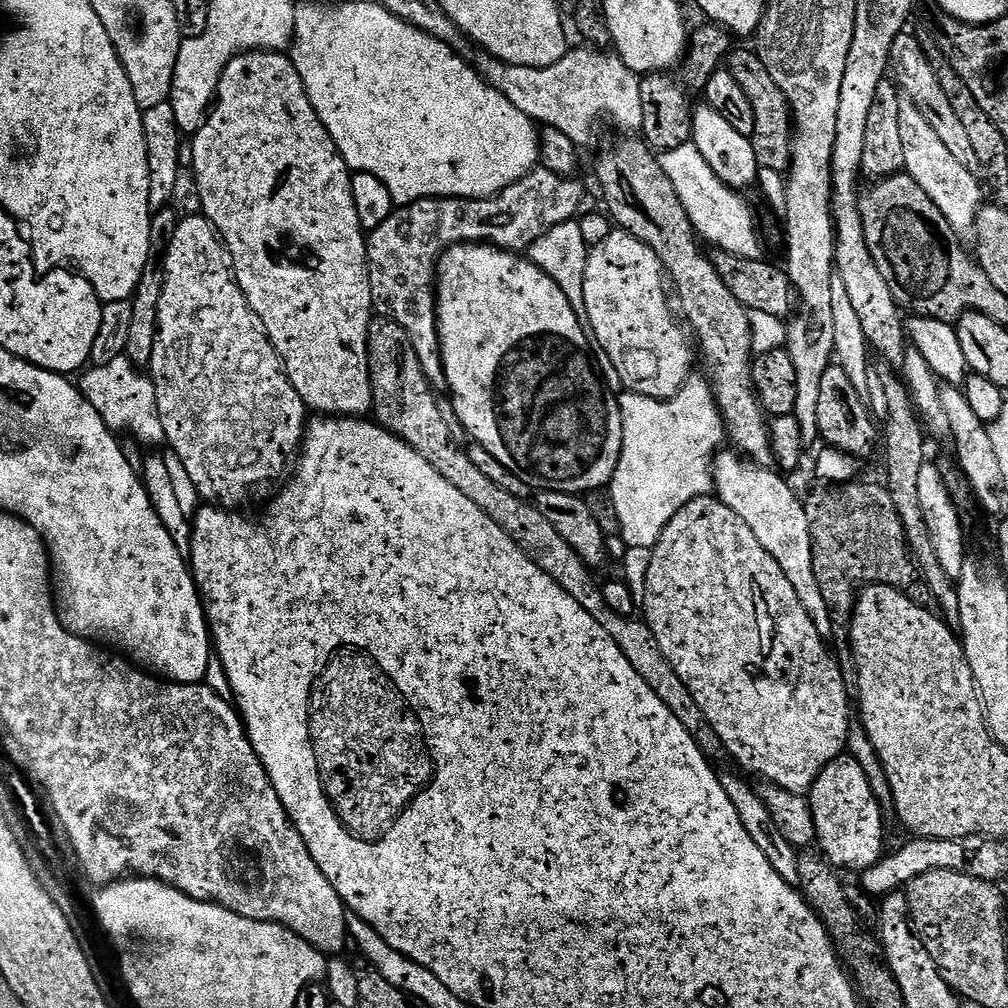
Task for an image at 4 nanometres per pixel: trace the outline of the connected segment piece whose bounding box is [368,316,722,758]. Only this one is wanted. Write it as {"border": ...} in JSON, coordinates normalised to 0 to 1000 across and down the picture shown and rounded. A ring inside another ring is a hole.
{"border":[[[373,313],[365,324],[365,366],[372,420],[415,446],[415,450],[426,456],[431,466],[435,466],[435,470],[438,470],[438,474],[442,474],[450,486],[458,486],[458,490],[462,490],[462,494],[466,494],[466,498],[470,498],[478,510],[494,518],[500,529],[528,555],[530,562],[546,569],[546,573],[550,573],[550,577],[554,577],[554,581],[558,581],[558,585],[562,585],[562,589],[565,589],[565,593],[569,593],[569,597],[573,597],[573,601],[586,609],[599,622],[601,629],[613,637],[613,645],[621,649],[621,657],[625,657],[625,661],[633,665],[637,677],[641,677],[641,681],[645,681],[645,685],[649,685],[649,688],[661,696],[665,708],[669,708],[669,712],[673,712],[673,716],[685,724],[699,750],[709,752],[715,749],[716,739],[712,728],[704,720],[700,708],[692,704],[692,696],[688,696],[688,688],[681,685],[681,677],[673,673],[661,649],[657,649],[653,633],[649,633],[649,625],[645,625],[638,614],[609,609],[609,605],[601,601],[596,580],[591,580],[587,572],[590,571],[588,564],[577,558],[577,554],[569,550],[569,542],[565,542],[565,538],[562,538],[562,534],[550,526],[550,518],[546,518],[546,514],[542,514],[542,510],[538,510],[538,506],[534,506],[528,496],[510,494],[510,490],[498,486],[498,482],[490,482],[490,478],[486,478],[486,474],[482,474],[482,470],[478,470],[478,466],[466,458],[463,447],[452,441],[453,434],[446,427],[444,418],[438,415],[438,398],[426,381],[415,359],[415,351],[411,351],[411,343],[405,338],[405,332],[392,317]]]}

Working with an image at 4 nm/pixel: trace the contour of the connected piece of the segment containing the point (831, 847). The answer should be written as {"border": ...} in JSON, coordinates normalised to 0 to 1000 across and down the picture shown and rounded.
{"border":[[[843,748],[827,752],[812,768],[804,787],[810,820],[810,837],[819,852],[830,862],[866,861],[878,848],[877,810],[871,792],[859,772],[859,764]]]}

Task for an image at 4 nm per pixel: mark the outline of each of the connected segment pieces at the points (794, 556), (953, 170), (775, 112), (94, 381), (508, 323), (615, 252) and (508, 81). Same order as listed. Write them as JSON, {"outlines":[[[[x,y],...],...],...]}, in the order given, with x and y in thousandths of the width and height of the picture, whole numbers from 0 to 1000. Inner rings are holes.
{"outlines":[[[[729,446],[711,447],[706,458],[706,478],[709,491],[744,526],[748,526],[748,534],[760,542],[762,549],[776,562],[776,569],[784,573],[784,581],[788,581],[788,589],[800,601],[800,609],[812,621],[812,629],[818,633],[825,631],[823,605],[819,605],[819,596],[815,593],[815,581],[808,569],[808,550],[804,538],[804,518],[800,514],[798,496],[790,493],[790,488],[781,480],[773,467],[756,460],[747,460],[745,456]]],[[[898,97],[894,98],[891,109],[891,133],[895,133],[895,153],[900,174],[905,175],[907,181],[911,181],[915,188],[919,188],[919,192],[923,192],[927,204],[935,208],[935,212],[949,232],[963,231],[968,225],[968,214],[974,205],[974,183],[972,179],[968,180],[969,172],[958,169],[954,161],[949,161],[946,153],[942,153],[940,146],[931,138],[931,134],[922,121],[919,121],[911,106]]],[[[745,47],[723,51],[720,57],[720,66],[724,73],[736,85],[740,97],[744,97],[744,105],[748,105],[748,131],[743,139],[748,146],[750,164],[760,171],[777,172],[783,168],[786,156],[786,138],[788,124],[785,106],[780,93],[772,87],[764,72],[756,63],[756,58],[752,58]]],[[[122,352],[113,355],[113,359],[88,364],[78,374],[80,377],[77,377],[77,384],[83,396],[89,399],[89,403],[93,403],[93,407],[97,407],[97,411],[101,411],[105,423],[112,429],[116,431],[128,429],[143,440],[162,441],[164,435],[161,415],[157,411],[155,384],[151,382],[150,372],[143,370],[142,373],[139,369],[142,368],[132,361],[126,352]]],[[[483,240],[451,242],[449,246],[444,246],[437,253],[431,287],[433,322],[437,332],[437,354],[440,360],[440,377],[444,381],[446,400],[452,409],[452,416],[456,418],[457,426],[461,430],[464,428],[471,439],[482,442],[482,446],[486,446],[486,450],[490,450],[490,454],[494,454],[494,458],[502,462],[502,466],[514,470],[514,474],[518,474],[518,478],[525,480],[529,486],[572,490],[590,488],[606,481],[607,472],[611,469],[617,450],[615,399],[610,392],[606,393],[603,390],[602,383],[595,378],[595,373],[587,362],[589,345],[576,314],[573,310],[571,314],[571,310],[563,299],[564,291],[558,284],[554,284],[554,280],[550,280],[546,272],[539,270],[531,257],[524,255],[523,258],[522,255],[523,253],[503,250],[501,246],[494,246],[491,242]]],[[[608,228],[599,240],[584,249],[577,275],[578,286],[580,310],[578,313],[589,334],[590,344],[594,348],[595,345],[599,348],[599,353],[607,360],[612,375],[619,380],[618,384],[622,388],[632,389],[650,397],[664,397],[666,393],[673,391],[673,387],[688,368],[688,345],[685,340],[684,330],[677,324],[669,306],[667,311],[667,306],[663,303],[665,290],[661,285],[661,271],[653,252],[649,252],[649,248],[641,244],[641,240],[629,236],[624,230]]],[[[591,46],[575,47],[579,48],[568,47],[561,52],[554,62],[537,67],[529,64],[502,63],[493,56],[487,56],[486,53],[476,50],[472,52],[474,54],[472,60],[470,59],[470,66],[481,81],[494,88],[502,97],[506,97],[506,101],[510,101],[510,105],[514,105],[518,113],[531,119],[533,124],[558,129],[558,133],[562,133],[562,137],[565,137],[565,141],[573,145],[579,145],[590,137],[591,126],[594,125],[595,119],[608,119],[619,133],[626,132],[623,131],[626,127],[634,129],[637,125],[636,76],[627,71],[625,65],[621,65],[621,62],[617,62],[617,58],[611,55],[610,51],[596,50]]]]}

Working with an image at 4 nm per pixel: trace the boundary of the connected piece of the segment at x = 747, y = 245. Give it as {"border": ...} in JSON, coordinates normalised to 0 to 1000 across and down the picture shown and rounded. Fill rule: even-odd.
{"border":[[[684,141],[673,145],[673,149],[656,151],[654,157],[657,169],[661,169],[661,177],[665,177],[665,181],[669,181],[669,188],[673,188],[673,196],[677,196],[677,204],[681,204],[681,212],[685,212],[685,220],[701,241],[703,238],[704,241],[710,242],[706,244],[713,249],[727,250],[745,258],[749,258],[755,253],[754,234],[750,231],[750,218],[742,211],[742,202],[734,195],[737,193],[731,188],[724,187],[714,180],[712,173],[708,173],[708,169],[704,169],[700,157],[696,157],[696,153],[690,148],[689,143]]]}

